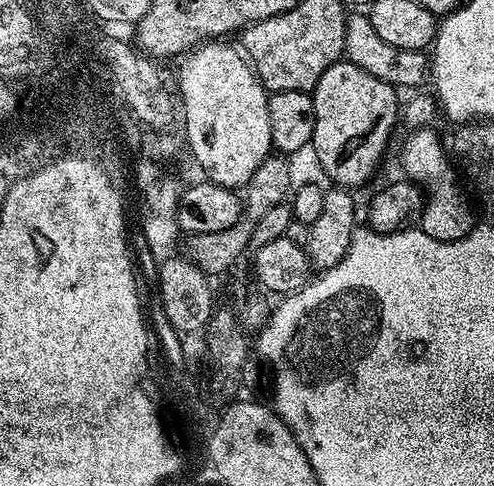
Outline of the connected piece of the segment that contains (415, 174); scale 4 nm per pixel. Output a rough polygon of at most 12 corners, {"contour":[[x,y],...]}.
{"contour":[[434,128],[402,146],[402,170],[424,188],[418,226],[442,243],[476,219]]}

